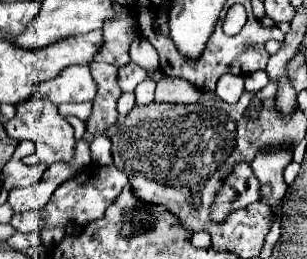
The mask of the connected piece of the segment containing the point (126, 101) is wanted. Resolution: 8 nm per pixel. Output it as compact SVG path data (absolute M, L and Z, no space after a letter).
M123 93L117 102L117 110L118 110L118 118L117 125L115 127L111 127L105 135L107 137L111 137L113 135L113 131L122 125L127 113L133 108L135 105L135 94L133 93Z

